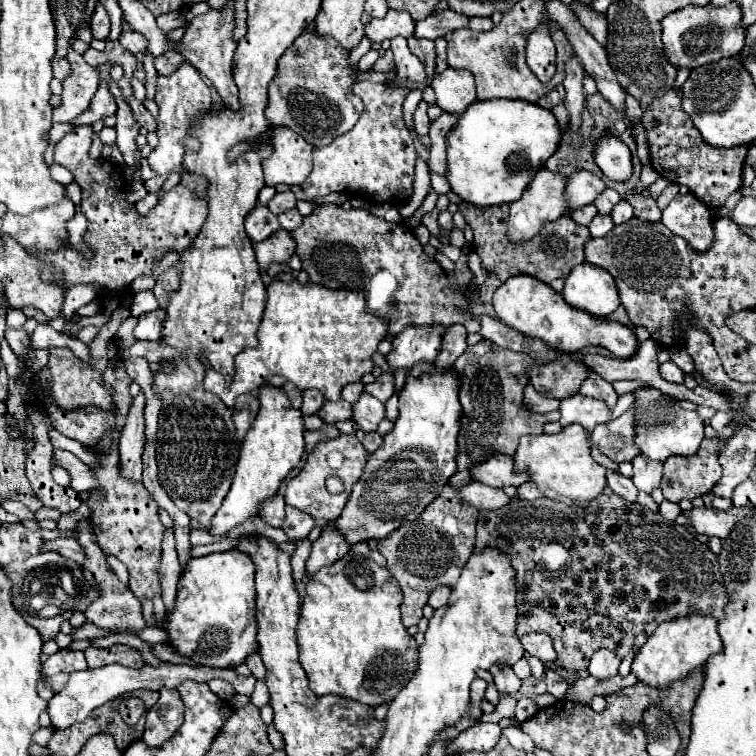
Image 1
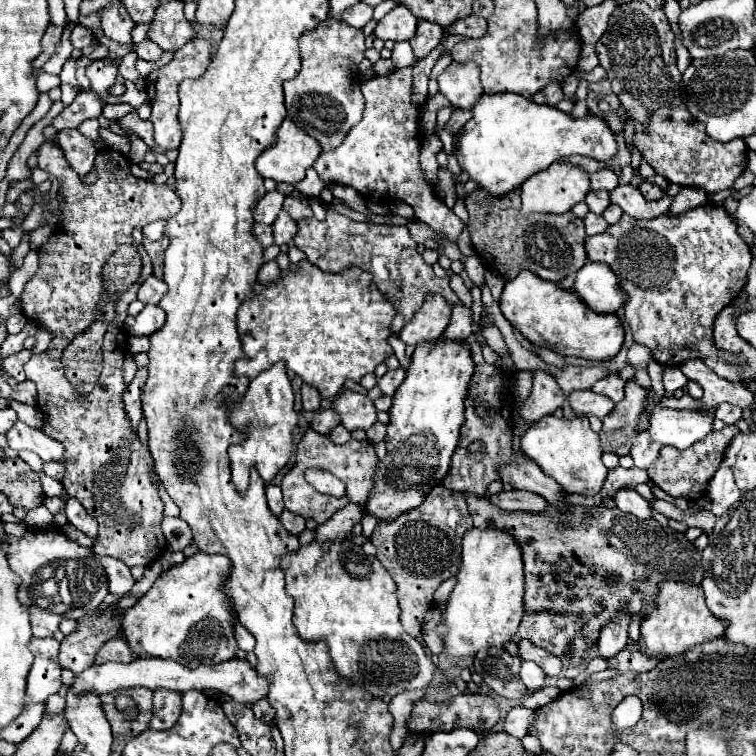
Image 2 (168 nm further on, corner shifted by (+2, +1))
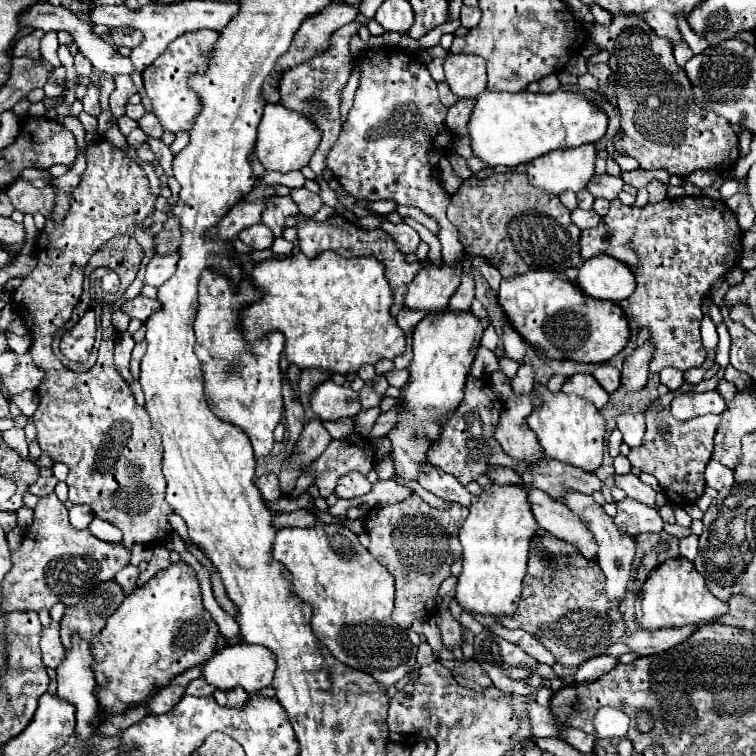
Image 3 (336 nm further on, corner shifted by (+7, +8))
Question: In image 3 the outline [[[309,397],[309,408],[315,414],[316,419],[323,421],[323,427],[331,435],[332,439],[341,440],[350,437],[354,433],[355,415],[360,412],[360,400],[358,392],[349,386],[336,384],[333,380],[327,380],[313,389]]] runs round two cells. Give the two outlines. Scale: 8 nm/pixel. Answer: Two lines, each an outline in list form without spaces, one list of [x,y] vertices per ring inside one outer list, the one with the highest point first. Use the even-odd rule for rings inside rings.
[[[330,379],[315,387],[308,397],[309,408],[322,421],[352,418],[361,410],[358,392]]]
[[[344,418],[334,421],[323,421],[323,427],[327,429],[332,439],[345,439],[354,433],[354,419]]]

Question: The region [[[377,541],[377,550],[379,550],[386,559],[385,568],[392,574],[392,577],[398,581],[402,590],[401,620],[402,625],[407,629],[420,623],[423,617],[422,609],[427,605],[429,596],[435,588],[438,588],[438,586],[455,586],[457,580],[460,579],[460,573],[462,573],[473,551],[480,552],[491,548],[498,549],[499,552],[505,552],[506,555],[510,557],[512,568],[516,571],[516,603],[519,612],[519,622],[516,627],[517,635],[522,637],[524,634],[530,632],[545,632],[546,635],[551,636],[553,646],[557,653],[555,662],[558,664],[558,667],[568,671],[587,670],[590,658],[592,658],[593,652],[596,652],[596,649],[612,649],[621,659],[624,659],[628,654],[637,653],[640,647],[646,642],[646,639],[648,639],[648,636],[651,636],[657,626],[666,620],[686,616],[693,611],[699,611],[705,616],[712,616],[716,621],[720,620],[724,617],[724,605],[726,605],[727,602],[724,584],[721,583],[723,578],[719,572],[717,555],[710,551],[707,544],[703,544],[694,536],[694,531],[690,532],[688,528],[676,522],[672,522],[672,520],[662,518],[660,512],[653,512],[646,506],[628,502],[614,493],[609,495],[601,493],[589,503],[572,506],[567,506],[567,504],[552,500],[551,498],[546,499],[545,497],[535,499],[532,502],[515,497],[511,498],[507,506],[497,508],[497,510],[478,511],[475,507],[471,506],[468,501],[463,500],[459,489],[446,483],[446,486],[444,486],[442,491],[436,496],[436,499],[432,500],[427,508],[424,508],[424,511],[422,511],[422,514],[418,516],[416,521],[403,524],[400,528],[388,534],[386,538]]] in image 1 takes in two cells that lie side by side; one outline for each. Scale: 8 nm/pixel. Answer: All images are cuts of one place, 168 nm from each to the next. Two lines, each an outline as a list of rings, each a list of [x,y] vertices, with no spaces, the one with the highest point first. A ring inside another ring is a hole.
[[[446,483],[442,491],[435,500],[424,508],[422,514],[413,523],[407,523],[388,534],[386,538],[378,541],[379,552],[386,559],[386,569],[398,581],[403,593],[401,605],[402,625],[405,628],[416,626],[423,617],[422,609],[427,605],[430,594],[438,586],[453,587],[460,579],[460,573],[464,569],[466,562],[472,552],[475,551],[476,527],[479,511],[471,506],[468,501],[464,501],[460,491]]]
[[[601,493],[589,503],[572,506],[545,497],[535,499],[532,502],[515,497],[511,498],[507,506],[497,508],[497,510],[480,510],[476,527],[475,551],[480,552],[487,548],[505,552],[510,557],[512,568],[516,571],[516,603],[519,612],[517,635],[522,637],[530,632],[545,632],[546,635],[551,636],[557,653],[555,662],[558,667],[568,671],[587,670],[590,658],[596,649],[612,649],[621,659],[624,659],[628,654],[637,653],[648,636],[651,636],[657,626],[666,620],[686,616],[693,611],[699,611],[705,616],[712,616],[716,621],[724,617],[724,605],[726,605],[727,597],[724,584],[721,583],[723,578],[719,572],[717,555],[710,551],[707,544],[703,544],[694,536],[694,531],[690,532],[688,528],[672,522],[672,520],[662,518],[660,512],[653,512],[646,506],[628,502],[614,493],[609,495]]]

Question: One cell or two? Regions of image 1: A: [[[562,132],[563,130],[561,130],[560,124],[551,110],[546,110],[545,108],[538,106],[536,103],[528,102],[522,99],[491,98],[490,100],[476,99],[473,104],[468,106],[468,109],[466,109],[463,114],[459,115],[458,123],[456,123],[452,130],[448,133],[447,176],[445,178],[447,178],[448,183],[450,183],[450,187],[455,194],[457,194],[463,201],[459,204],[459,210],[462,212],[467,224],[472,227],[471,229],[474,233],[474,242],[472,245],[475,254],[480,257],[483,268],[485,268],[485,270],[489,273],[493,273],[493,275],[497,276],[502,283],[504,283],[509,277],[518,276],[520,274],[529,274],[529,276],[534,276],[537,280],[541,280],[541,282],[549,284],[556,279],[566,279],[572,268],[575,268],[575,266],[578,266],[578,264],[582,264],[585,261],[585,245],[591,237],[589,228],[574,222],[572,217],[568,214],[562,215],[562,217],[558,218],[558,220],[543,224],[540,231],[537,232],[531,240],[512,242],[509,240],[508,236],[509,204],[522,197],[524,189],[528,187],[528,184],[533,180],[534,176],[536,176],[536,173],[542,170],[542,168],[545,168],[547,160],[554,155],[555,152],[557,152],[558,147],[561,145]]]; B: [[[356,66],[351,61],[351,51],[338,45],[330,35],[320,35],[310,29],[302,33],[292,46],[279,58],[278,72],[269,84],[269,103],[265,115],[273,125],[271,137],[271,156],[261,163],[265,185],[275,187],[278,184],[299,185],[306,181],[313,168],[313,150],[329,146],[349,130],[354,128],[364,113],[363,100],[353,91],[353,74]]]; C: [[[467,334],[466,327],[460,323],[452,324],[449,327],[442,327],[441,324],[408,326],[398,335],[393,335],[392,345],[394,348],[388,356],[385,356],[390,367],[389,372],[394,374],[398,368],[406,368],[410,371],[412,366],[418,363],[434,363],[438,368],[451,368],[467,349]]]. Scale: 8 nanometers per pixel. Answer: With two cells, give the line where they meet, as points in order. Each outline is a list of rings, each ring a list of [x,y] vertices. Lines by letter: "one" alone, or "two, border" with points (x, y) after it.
A: two, border (463, 201), (465, 200), (480, 206), (500, 203), (508, 205)
B: two, border (273, 127), (287, 125), (315, 147)
C: two, border (445, 327), (440, 340), (439, 351), (433, 360), (434, 362)

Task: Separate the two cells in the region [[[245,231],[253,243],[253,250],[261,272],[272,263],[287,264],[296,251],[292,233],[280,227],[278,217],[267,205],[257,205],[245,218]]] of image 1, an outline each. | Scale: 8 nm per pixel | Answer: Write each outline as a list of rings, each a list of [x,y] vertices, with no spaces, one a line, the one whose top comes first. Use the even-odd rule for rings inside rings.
[[[257,205],[245,218],[245,231],[252,243],[270,238],[280,228],[277,215],[272,214],[267,205]]]
[[[280,228],[262,242],[253,243],[253,250],[261,272],[268,271],[272,263],[287,264],[296,251],[292,233]]]

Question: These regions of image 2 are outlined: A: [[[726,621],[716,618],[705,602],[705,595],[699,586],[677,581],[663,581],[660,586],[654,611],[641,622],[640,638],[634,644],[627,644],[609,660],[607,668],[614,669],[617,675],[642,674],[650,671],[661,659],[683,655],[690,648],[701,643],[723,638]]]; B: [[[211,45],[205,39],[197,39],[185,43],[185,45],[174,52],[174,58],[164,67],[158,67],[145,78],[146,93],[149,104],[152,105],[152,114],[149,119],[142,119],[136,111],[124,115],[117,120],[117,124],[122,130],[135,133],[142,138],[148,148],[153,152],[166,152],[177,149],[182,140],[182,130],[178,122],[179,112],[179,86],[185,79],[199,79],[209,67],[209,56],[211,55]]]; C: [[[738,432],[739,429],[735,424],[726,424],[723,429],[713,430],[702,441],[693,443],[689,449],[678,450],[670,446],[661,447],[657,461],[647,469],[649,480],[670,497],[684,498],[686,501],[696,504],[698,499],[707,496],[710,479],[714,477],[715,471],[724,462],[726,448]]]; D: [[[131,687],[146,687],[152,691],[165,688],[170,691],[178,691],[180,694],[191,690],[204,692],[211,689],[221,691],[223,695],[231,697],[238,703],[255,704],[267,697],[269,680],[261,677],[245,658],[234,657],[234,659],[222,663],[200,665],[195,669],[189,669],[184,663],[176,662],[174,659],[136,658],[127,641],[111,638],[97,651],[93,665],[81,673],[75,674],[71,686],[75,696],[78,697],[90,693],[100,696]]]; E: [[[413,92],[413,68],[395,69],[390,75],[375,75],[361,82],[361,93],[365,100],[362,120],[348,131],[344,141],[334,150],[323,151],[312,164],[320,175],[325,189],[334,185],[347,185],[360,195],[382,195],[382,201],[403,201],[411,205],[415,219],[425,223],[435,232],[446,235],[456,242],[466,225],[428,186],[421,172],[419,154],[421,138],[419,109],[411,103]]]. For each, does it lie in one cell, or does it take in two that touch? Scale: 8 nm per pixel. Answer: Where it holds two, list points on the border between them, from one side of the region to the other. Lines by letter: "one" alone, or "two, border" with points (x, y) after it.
A: two, border (637, 642), (638, 648), (644, 654), (661, 658)
B: two, border (150, 118), (152, 138), (163, 151)
C: one
D: two, border (136, 658), (127, 663), (107, 661), (93, 664)
E: one

